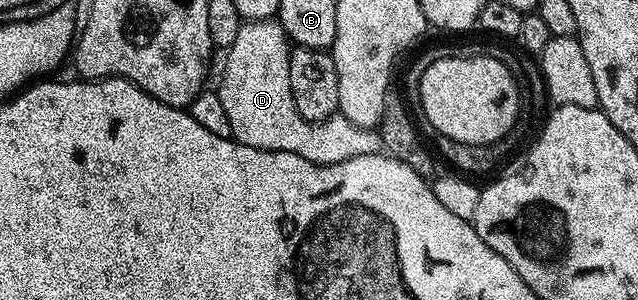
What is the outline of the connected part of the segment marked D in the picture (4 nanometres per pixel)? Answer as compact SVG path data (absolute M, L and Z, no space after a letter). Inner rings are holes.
M275 18L253 19L251 21L241 22L240 28L238 29L238 41L234 41L234 45L227 48L226 55L228 55L228 60L226 60L224 63L224 76L222 76L220 79L220 87L218 86L218 94L220 96L220 100L222 101L222 106L226 109L226 117L230 120L232 138L235 139L237 143L241 143L242 145L250 145L259 151L289 151L290 153L298 153L302 157L306 157L306 161L314 161L315 163L321 163L321 165L341 163L342 161L353 159L359 155L373 154L373 132L369 130L369 128L356 127L352 123L349 123L345 115L337 113L332 115L329 119L322 120L320 123L309 123L303 119L302 114L298 113L298 109L295 108L295 103L292 100L290 73L288 72L289 54L290 40L288 34L282 29L282 25Z

